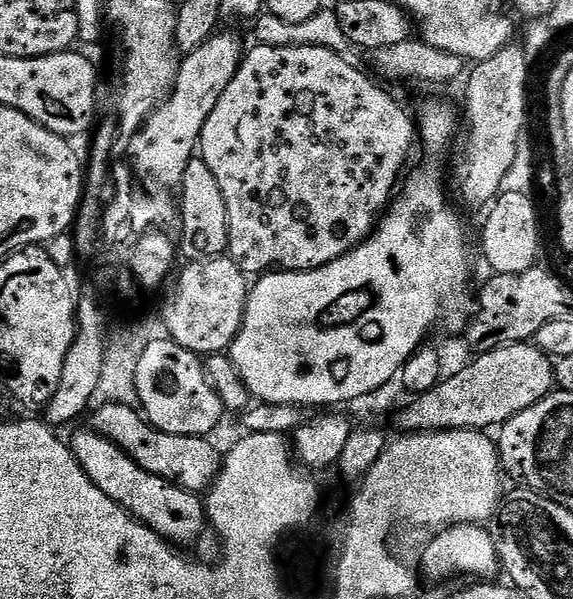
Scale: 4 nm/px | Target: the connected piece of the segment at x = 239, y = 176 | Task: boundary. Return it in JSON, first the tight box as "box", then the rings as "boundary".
{"box":[200,44,416,274],"boundary":[[[258,44],[251,52],[249,49],[243,55],[242,65],[236,70],[236,78],[228,82],[228,90],[220,94],[216,110],[212,110],[212,114],[208,114],[208,122],[204,122],[200,158],[208,166],[208,170],[216,174],[216,182],[220,182],[220,194],[224,194],[224,206],[228,210],[228,256],[244,273],[265,274],[271,270],[311,272],[313,268],[324,266],[348,254],[358,244],[363,244],[378,227],[379,220],[392,203],[392,197],[404,176],[402,171],[406,168],[406,159],[414,148],[414,140],[416,144],[416,124],[412,116],[410,120],[409,114],[398,105],[397,98],[377,84],[379,81],[373,75],[365,76],[356,65],[349,64],[346,59],[343,53],[324,50],[320,46]]]}

